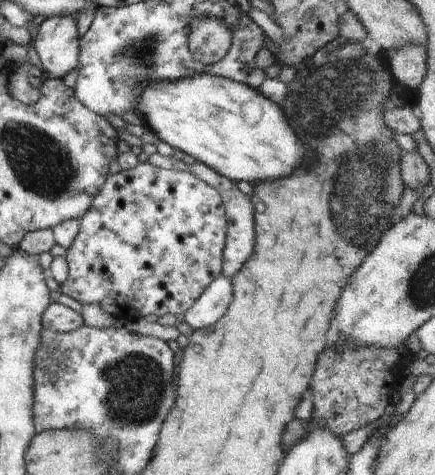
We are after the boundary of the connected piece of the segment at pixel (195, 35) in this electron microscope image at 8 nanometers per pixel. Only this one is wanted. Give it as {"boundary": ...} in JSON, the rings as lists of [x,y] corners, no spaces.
{"boundary":[[[203,16],[191,26],[188,47],[197,62],[214,65],[228,53],[231,38],[231,29],[224,18]]]}

